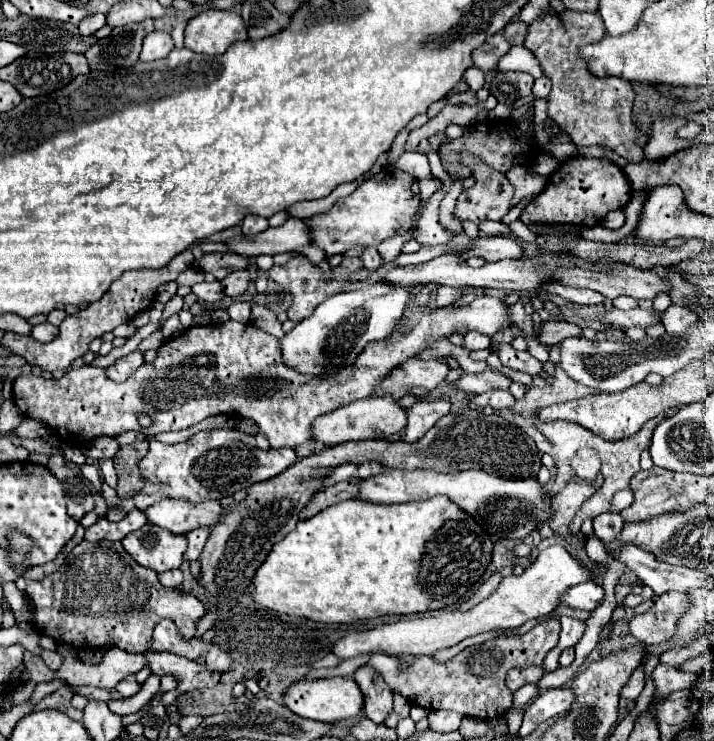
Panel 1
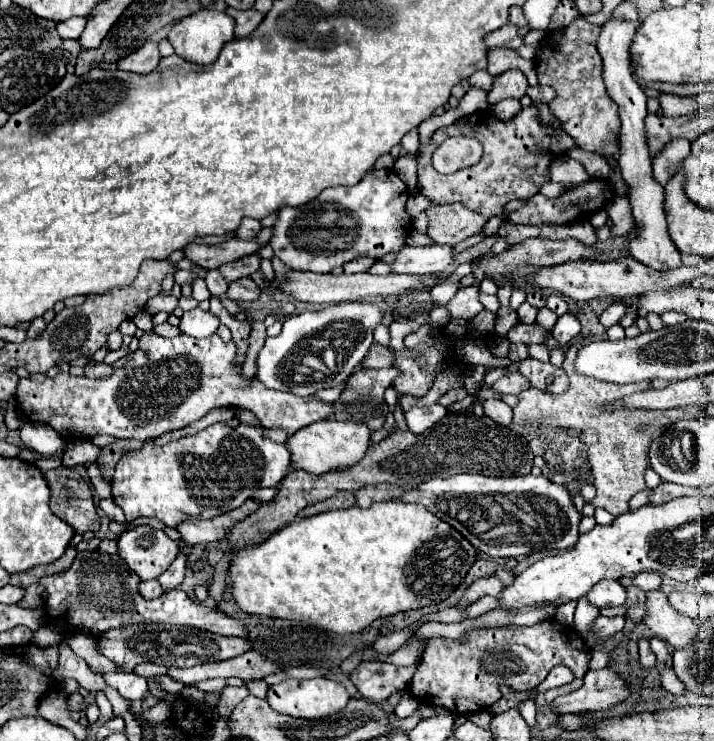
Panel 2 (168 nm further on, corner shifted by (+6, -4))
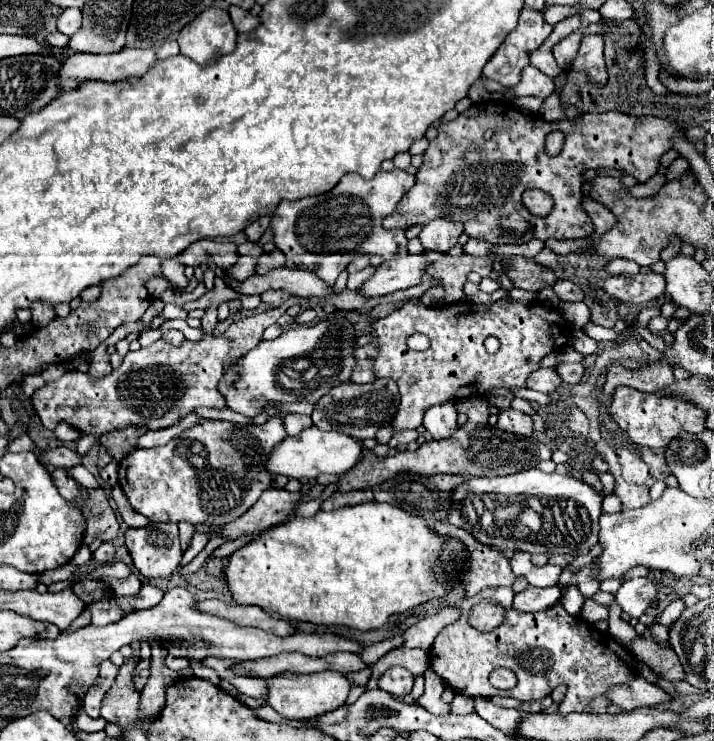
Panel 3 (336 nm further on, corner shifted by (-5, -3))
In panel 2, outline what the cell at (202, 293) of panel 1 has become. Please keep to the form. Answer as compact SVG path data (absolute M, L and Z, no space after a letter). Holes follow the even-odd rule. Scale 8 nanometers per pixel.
M211 270L211 272L207 272L205 282L207 282L207 288L209 288L211 296L217 296L217 298L223 296L223 294L227 292L227 288L229 288L229 282L221 278L219 270Z

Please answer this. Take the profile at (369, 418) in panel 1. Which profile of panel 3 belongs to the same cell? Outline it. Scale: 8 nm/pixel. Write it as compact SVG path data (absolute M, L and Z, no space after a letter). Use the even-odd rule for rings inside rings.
M312 425L296 437L286 437L284 443L280 443L276 451L272 451L272 459L268 461L268 471L292 479L302 479L302 477L316 479L322 473L342 475L360 461L360 455L362 455L362 443L358 439L338 431L322 431L316 425Z

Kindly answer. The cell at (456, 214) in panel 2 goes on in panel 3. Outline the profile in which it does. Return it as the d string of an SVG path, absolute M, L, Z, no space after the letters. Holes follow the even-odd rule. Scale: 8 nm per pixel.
M446 217L430 221L422 231L420 231L420 241L424 249L428 251L448 251L458 243L460 233L464 231L464 225L460 221L450 221Z

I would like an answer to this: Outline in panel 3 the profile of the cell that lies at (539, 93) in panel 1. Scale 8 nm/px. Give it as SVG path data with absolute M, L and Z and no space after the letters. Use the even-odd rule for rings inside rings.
M522 9L516 29L504 39L494 57L486 63L482 75L502 83L504 87L514 87L520 81L520 73L530 65L530 55L542 41L552 33L552 27L544 23L540 11Z

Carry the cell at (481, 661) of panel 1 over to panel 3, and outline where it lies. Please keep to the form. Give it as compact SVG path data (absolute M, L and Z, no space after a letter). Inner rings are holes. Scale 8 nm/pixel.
M490 587L480 591L480 595L462 599L458 603L462 609L460 619L444 627L430 647L430 667L452 687L454 693L466 697L488 699L504 695L518 701L536 701L550 695L556 685L566 683L568 691L560 703L562 715L572 711L604 713L610 705L608 699L604 699L604 691L612 683L622 683L628 675L632 675L634 663L630 651L626 651L610 633L596 631L584 619L568 615L560 603L538 613L522 613L512 607L512 597L514 591L510 587ZM484 599L494 601L504 609L502 625L490 633L482 633L468 623L472 607ZM496 667L510 669L518 677L518 685L510 691L494 689L488 683L488 675Z

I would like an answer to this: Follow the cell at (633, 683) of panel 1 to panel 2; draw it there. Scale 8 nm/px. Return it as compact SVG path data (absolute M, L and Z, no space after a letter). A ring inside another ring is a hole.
M649 638L639 640L639 654L641 654L641 666L643 668L653 668L655 666L655 654L649 648Z

